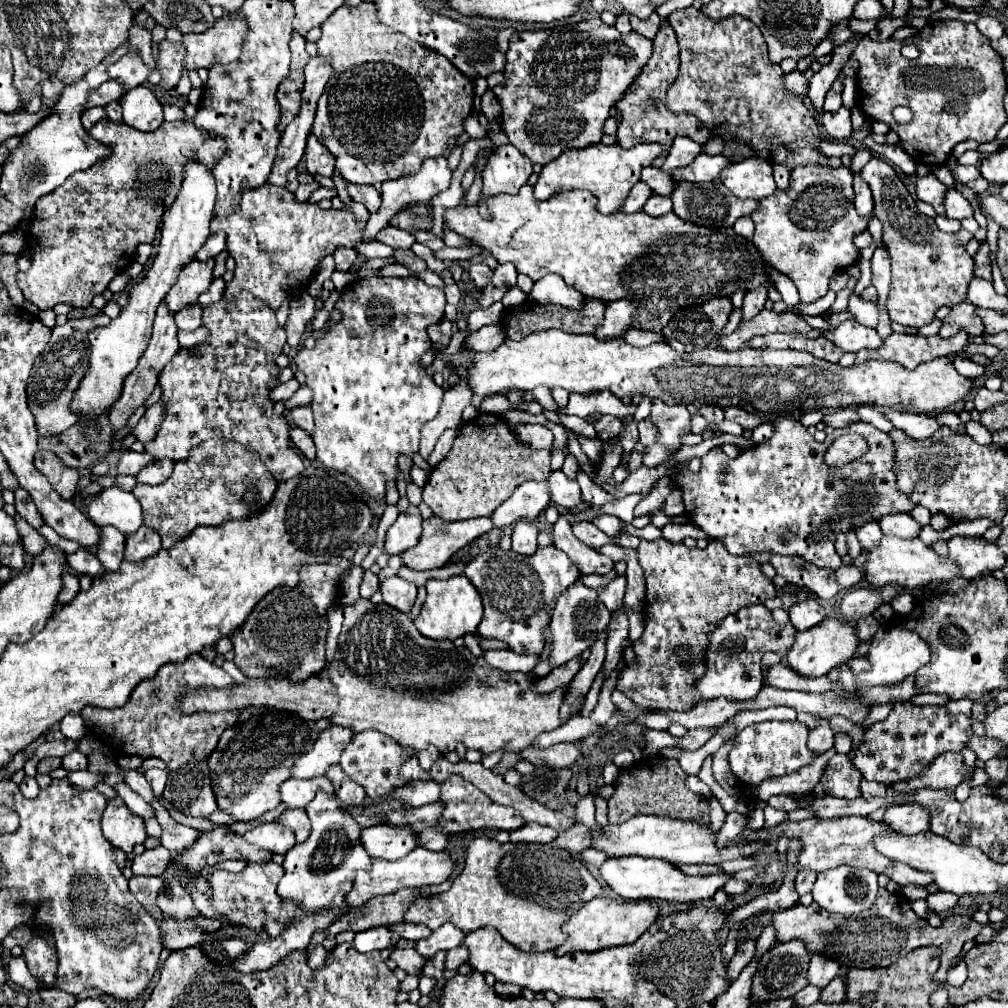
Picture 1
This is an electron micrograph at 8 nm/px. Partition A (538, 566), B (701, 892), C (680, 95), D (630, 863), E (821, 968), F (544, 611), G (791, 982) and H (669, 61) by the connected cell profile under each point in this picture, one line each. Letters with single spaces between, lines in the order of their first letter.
A F
B D
C
E
G
H

